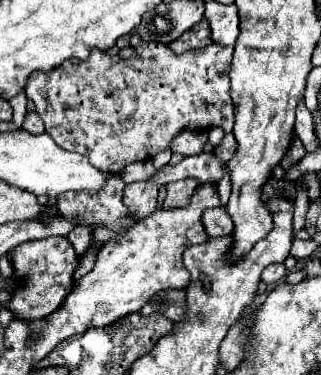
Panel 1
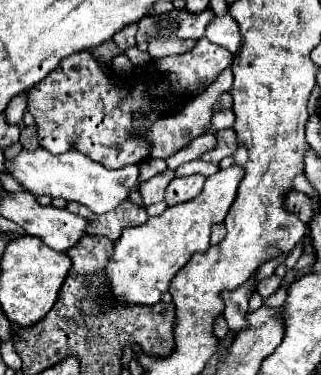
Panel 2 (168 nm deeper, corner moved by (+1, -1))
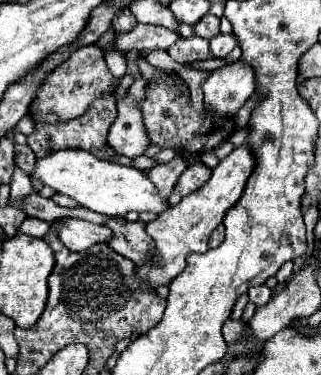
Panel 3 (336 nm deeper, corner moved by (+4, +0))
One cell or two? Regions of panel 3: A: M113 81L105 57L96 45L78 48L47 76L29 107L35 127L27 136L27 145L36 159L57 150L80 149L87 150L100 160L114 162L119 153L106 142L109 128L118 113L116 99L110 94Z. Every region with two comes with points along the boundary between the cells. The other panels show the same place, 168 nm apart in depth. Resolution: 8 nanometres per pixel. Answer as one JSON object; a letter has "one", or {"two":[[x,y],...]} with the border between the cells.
{"A":{"two":[[109,94],[103,92],[82,114],[74,118],[53,122],[35,121]]}}

